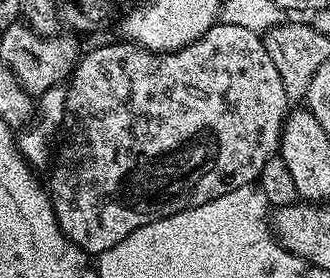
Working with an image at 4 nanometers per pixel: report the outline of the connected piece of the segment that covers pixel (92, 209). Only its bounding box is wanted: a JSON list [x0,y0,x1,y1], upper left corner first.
[49,21,289,256]

